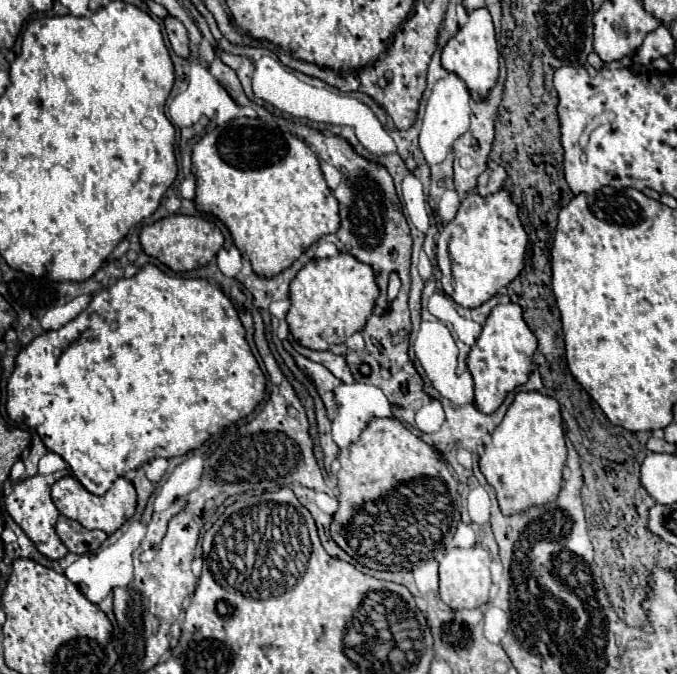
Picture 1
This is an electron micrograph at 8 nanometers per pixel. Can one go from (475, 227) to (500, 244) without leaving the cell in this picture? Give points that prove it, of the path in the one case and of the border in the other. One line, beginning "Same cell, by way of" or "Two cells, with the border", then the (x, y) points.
Same cell, by way of (478, 241)

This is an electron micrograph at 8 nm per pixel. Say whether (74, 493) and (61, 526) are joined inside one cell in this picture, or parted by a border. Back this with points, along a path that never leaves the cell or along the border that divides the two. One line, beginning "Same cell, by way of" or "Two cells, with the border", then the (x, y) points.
Two cells, with the border (61, 514), (68, 517), (68, 519), (78, 521), (86, 529), (105, 531), (109, 535)

